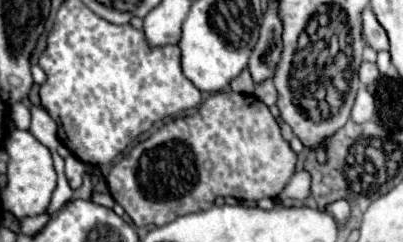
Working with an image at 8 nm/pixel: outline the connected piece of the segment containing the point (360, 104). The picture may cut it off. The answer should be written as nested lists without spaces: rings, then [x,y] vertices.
[[[359,88],[357,98],[355,98],[355,104],[353,104],[351,118],[355,122],[365,122],[369,118],[375,118],[375,114],[377,114],[377,108],[375,108],[373,94],[369,94],[367,88]]]

